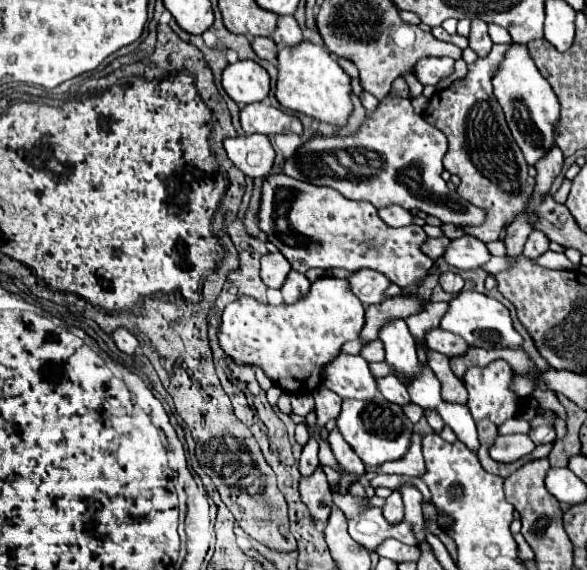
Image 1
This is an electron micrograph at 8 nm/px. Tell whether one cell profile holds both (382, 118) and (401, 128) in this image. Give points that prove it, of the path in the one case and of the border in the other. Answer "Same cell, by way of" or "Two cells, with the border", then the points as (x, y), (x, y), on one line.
Same cell, by way of (387, 129)

